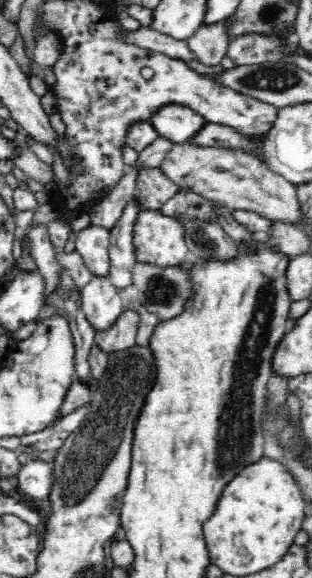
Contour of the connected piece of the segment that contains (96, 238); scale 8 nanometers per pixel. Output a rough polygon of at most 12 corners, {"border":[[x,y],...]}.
{"border":[[108,229],[77,232],[75,250],[93,274],[109,274]]}

